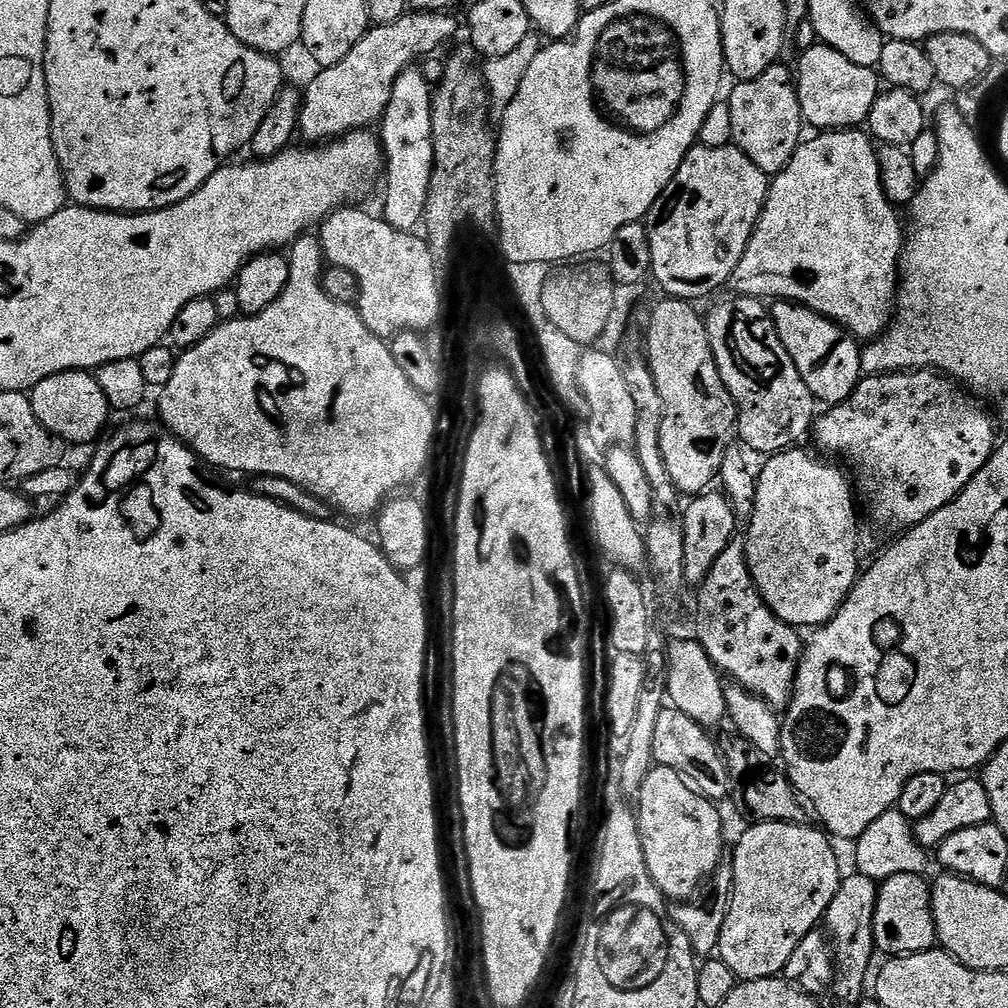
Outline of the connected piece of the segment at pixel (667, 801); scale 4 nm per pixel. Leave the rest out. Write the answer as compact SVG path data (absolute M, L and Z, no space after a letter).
M653 766L649 773L646 774L645 781L642 782L641 790L638 795L638 802L640 802L640 808L638 807L638 819L640 821L640 837L642 838L642 850L646 854L646 866L650 870L650 878L654 878L654 882L658 886L658 890L672 902L684 902L689 898L697 895L700 883L707 881L712 875L712 871L716 869L720 863L725 859L726 848L724 852L724 820L720 817L720 812L715 803L701 796L687 780L683 780L677 772L670 770L669 768L662 768L659 766Z

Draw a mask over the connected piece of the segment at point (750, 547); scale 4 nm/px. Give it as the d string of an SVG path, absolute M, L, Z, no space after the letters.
M793 446L783 452L775 453L764 464L764 469L759 469L758 479L756 481L756 501L752 511L751 520L747 521L748 536L743 537L744 549L746 550L746 562L750 566L750 574L754 578L756 588L762 594L766 606L781 620L791 624L797 630L815 630L828 623L834 618L836 611L844 605L844 600L850 594L850 590L856 585L857 579L862 571L860 564L860 520L856 517L856 504L858 505L858 496L854 491L853 481L849 473L839 468L836 464L827 464L819 455L811 456L804 449L804 446Z

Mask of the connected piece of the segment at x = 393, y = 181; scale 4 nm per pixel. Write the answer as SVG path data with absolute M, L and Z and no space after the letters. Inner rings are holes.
M410 66L395 79L390 102L381 120L380 141L385 155L383 219L403 232L412 232L425 219L427 198L435 150L433 148L432 97L433 87L421 67Z

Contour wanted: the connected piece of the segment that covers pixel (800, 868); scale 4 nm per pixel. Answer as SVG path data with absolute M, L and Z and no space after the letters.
M773 820L756 822L751 826L753 828L741 834L736 849L730 852L732 897L718 949L719 959L734 970L740 982L770 980L783 973L786 962L790 962L790 954L798 950L798 942L802 942L802 938L806 938L806 934L814 931L823 921L830 902L834 902L834 894L838 894L842 879L840 860L832 849L833 841L819 827L816 829L808 824L787 824Z

